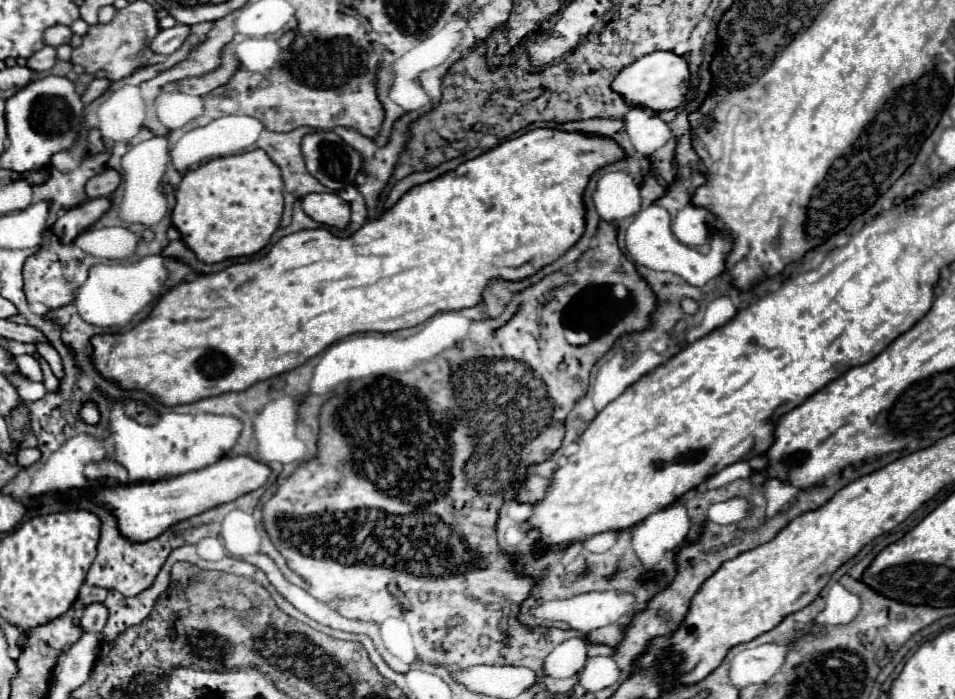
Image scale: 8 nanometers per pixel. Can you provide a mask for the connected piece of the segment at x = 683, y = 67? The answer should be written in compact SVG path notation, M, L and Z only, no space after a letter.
M658 50L648 56L642 56L634 64L626 66L616 80L612 82L612 88L628 102L636 106L644 106L650 110L672 110L682 106L690 92L690 66L684 56L678 56L670 50Z

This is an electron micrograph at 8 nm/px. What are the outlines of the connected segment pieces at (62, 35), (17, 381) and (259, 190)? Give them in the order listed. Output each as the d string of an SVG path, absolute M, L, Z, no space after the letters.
M52 26L44 32L44 42L58 48L62 44L70 44L72 38L72 30L68 26Z
M10 374L8 376L12 380L12 384L18 388L18 394L24 402L34 402L34 400L40 400L46 396L46 386L42 382L32 382L28 378L22 378L18 374Z
M254 150L254 152L214 158L200 164L194 170L188 170L176 190L172 224L182 232L184 244L192 248L202 262L216 264L226 258L252 256L258 250L262 250L268 244L274 230L278 228L282 212L284 212L284 196L282 196L280 170L264 150Z

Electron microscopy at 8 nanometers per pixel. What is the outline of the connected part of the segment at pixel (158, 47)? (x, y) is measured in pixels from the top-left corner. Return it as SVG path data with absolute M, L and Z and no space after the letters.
M176 24L168 30L160 30L160 34L150 42L150 48L156 54L172 54L184 44L184 40L188 36L190 36L190 26L188 24Z

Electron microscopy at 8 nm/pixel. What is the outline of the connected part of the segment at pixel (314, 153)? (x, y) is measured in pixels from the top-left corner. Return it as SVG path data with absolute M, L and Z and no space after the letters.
M314 132L304 136L302 140L302 154L306 160L308 172L322 182L326 188L342 192L348 186L356 186L356 176L364 170L364 160L358 150L354 150L350 144L346 144L338 134L334 132Z

